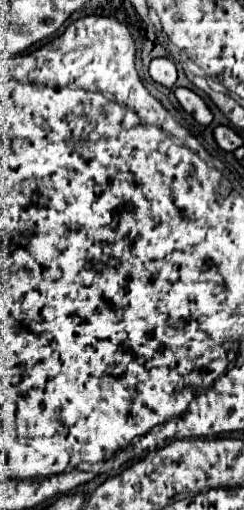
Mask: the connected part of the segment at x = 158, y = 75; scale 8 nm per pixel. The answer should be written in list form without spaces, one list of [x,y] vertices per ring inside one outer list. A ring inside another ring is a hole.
[[[152,59],[148,71],[150,71],[150,77],[164,87],[172,87],[176,81],[176,67],[170,59]]]

